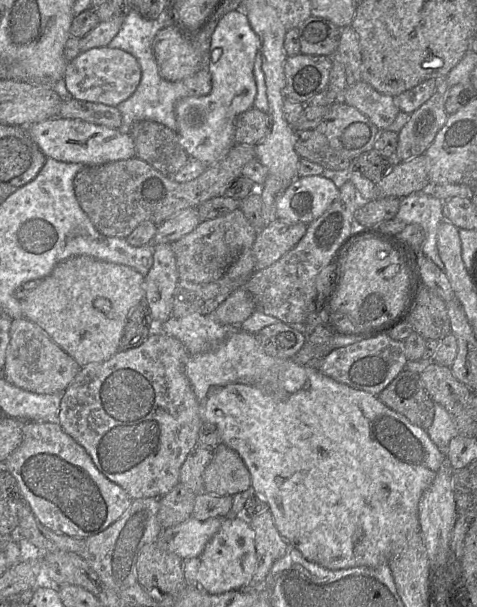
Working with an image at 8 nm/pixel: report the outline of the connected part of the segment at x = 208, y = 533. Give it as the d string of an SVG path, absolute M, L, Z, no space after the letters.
M190 518L187 521L163 530L159 540L171 552L183 560L199 558L207 543L220 529L224 518L204 521Z

